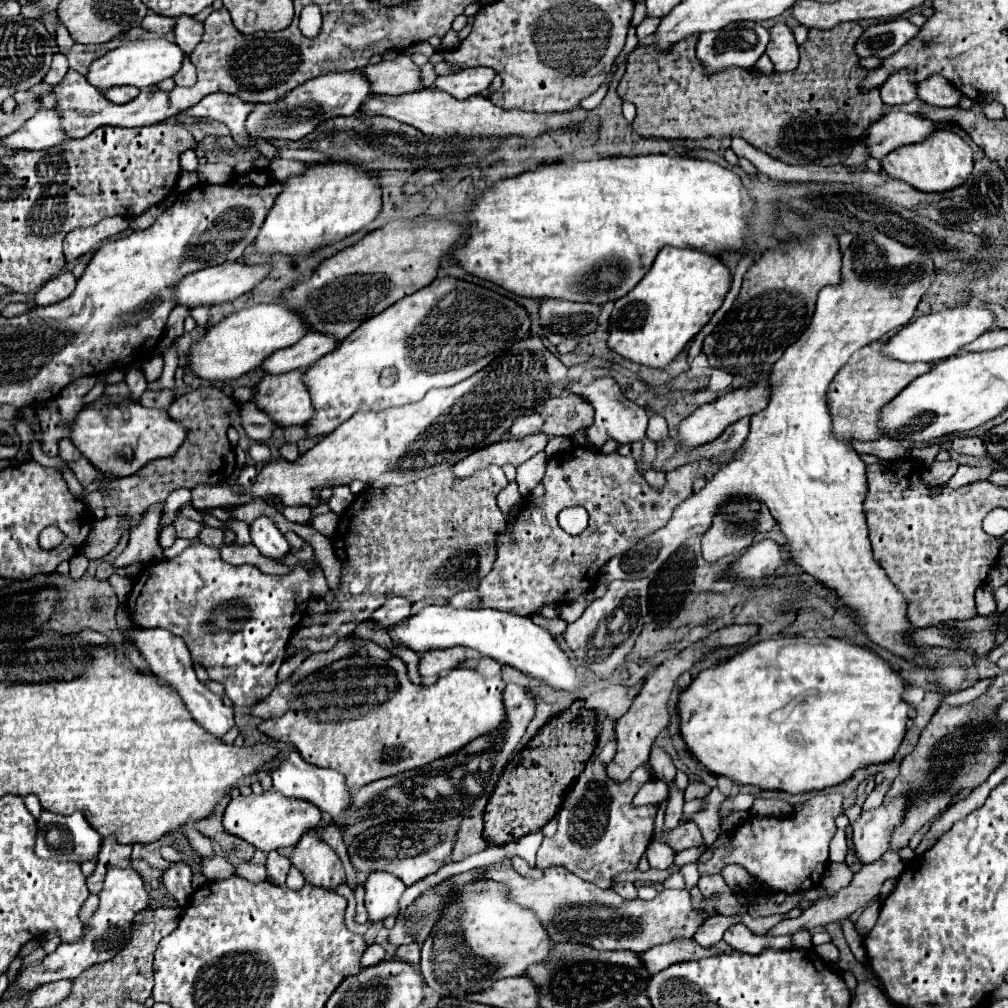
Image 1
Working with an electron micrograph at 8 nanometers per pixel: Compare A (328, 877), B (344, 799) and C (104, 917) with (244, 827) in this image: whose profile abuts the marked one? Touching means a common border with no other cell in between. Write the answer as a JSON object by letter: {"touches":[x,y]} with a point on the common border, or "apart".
{"A":{"touches":[302,837]},"B":{"touches":[298,798]},"C":"apart"}

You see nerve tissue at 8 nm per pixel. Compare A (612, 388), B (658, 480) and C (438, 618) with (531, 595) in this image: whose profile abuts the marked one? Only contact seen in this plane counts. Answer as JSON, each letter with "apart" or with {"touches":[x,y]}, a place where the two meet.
{"A":{"touches":[636,469]},"B":{"touches":[654,487]},"C":{"touches":[506,611]}}

